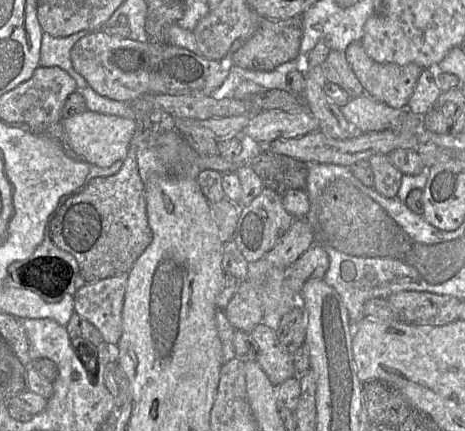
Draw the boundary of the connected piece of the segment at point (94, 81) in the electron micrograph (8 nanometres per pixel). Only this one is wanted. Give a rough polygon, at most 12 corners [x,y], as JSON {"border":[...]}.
{"border":[[105,32],[71,49],[99,95],[203,95],[233,66]]}

